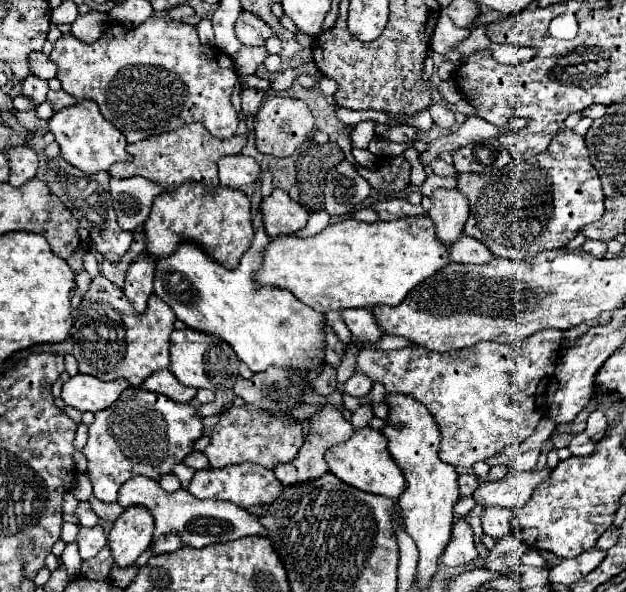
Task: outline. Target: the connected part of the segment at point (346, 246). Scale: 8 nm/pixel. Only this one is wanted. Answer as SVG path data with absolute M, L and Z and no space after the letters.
M406 216L392 222L374 224L346 218L342 222L330 224L320 234L310 238L298 238L294 234L272 238L262 252L264 262L254 274L254 280L258 286L290 290L298 300L322 314L346 308L374 308L376 304L396 306L416 284L438 272L448 262L448 252L450 246L440 244L434 232L434 224L428 216Z

